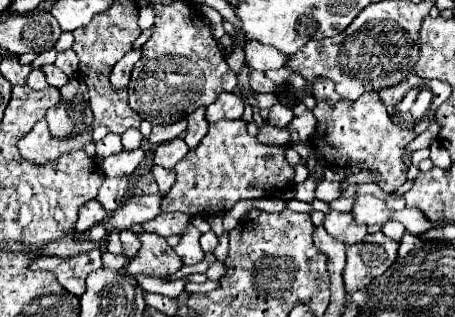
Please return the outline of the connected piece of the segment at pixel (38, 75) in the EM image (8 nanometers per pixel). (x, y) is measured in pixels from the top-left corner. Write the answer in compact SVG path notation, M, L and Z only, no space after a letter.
M33 69L27 77L27 85L33 87L33 89L45 89L47 87L47 79L45 79L45 73L41 69Z

